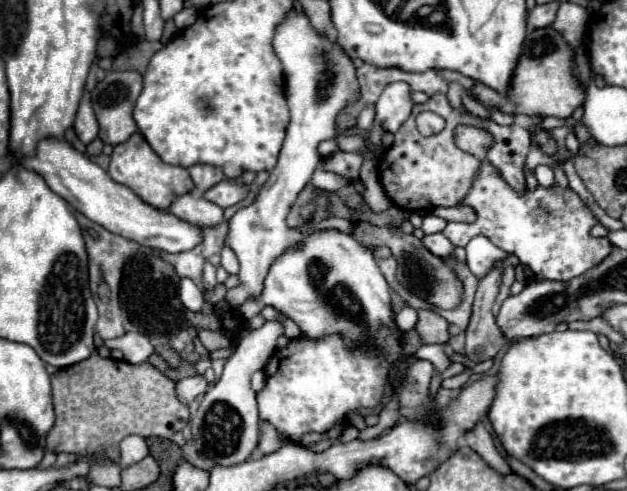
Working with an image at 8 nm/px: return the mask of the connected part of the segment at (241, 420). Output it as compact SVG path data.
M266 322L262 328L252 330L240 340L236 352L228 358L220 380L206 392L196 416L192 418L192 446L188 448L184 460L202 470L210 470L214 464L234 466L250 458L258 444L260 424L256 394L250 388L250 374L266 366L280 334L284 334L280 322Z

